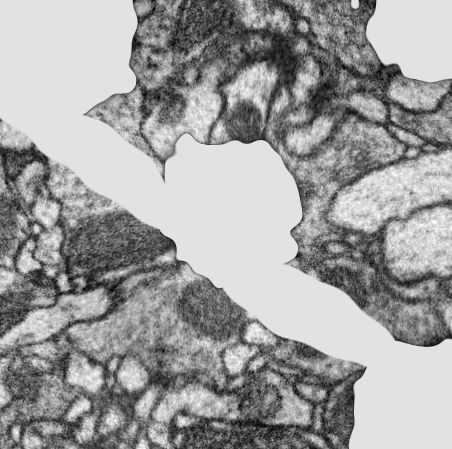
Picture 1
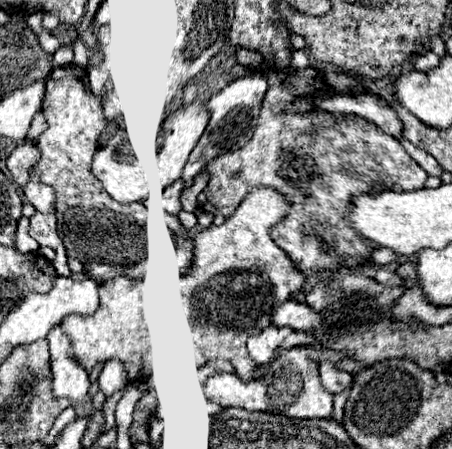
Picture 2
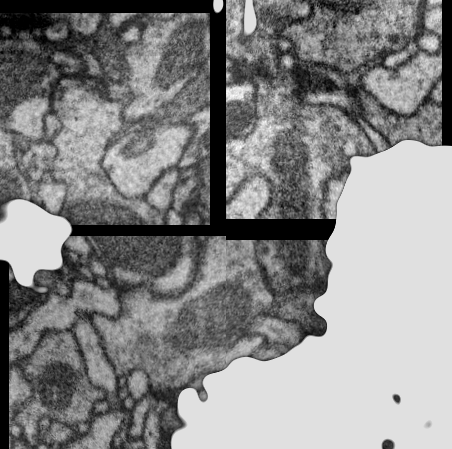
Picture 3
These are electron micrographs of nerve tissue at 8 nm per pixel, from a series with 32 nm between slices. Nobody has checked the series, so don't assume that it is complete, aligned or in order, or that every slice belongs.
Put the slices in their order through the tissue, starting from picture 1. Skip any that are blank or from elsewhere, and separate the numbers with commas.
1, 2, 3

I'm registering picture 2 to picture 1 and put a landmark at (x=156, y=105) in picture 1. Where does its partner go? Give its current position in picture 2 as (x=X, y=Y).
(x=113, y=138)

